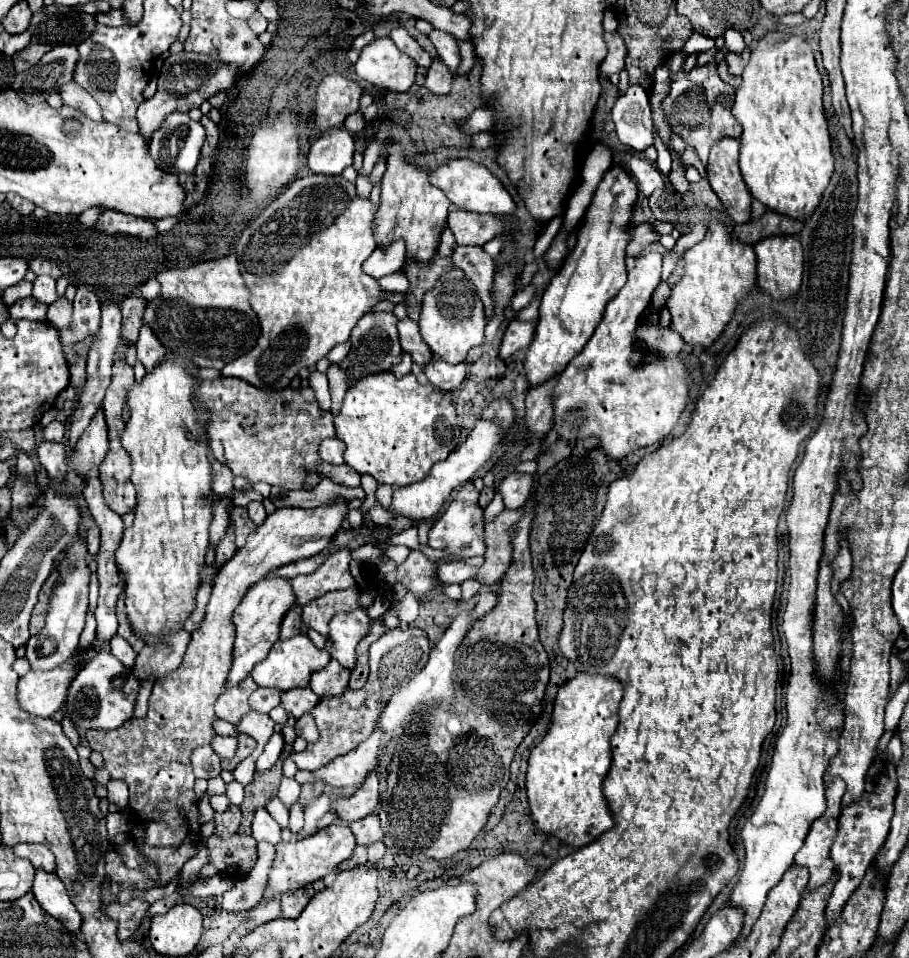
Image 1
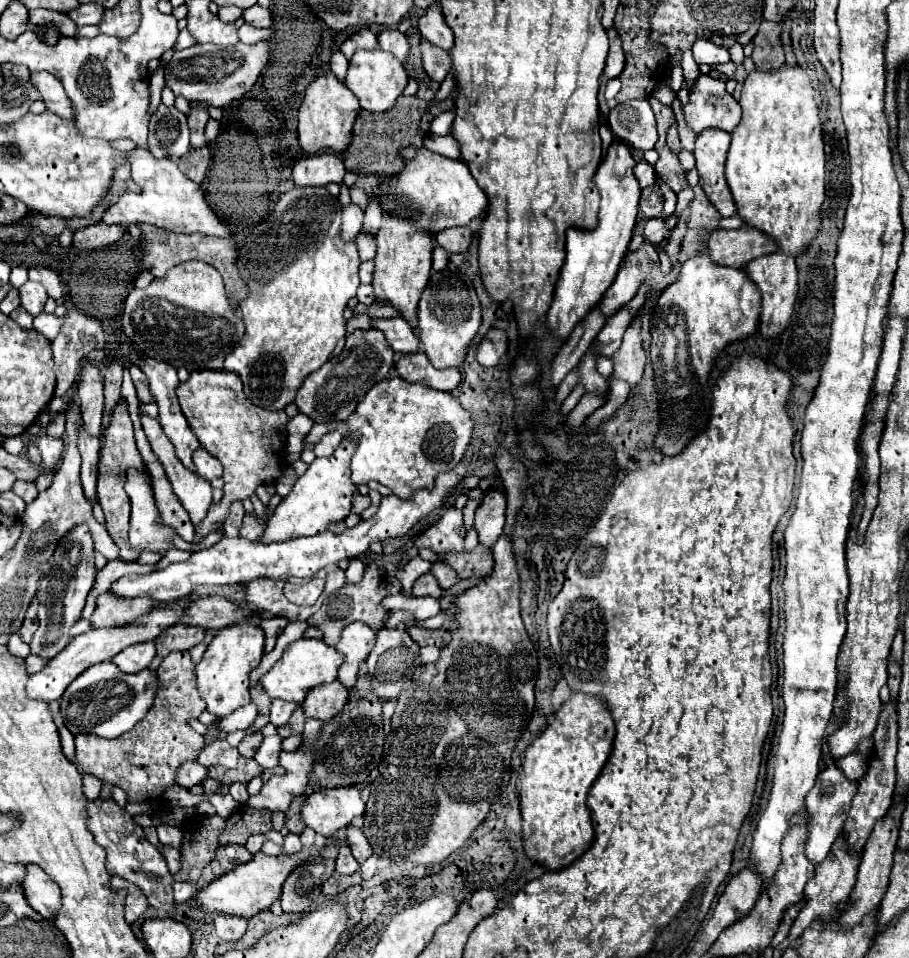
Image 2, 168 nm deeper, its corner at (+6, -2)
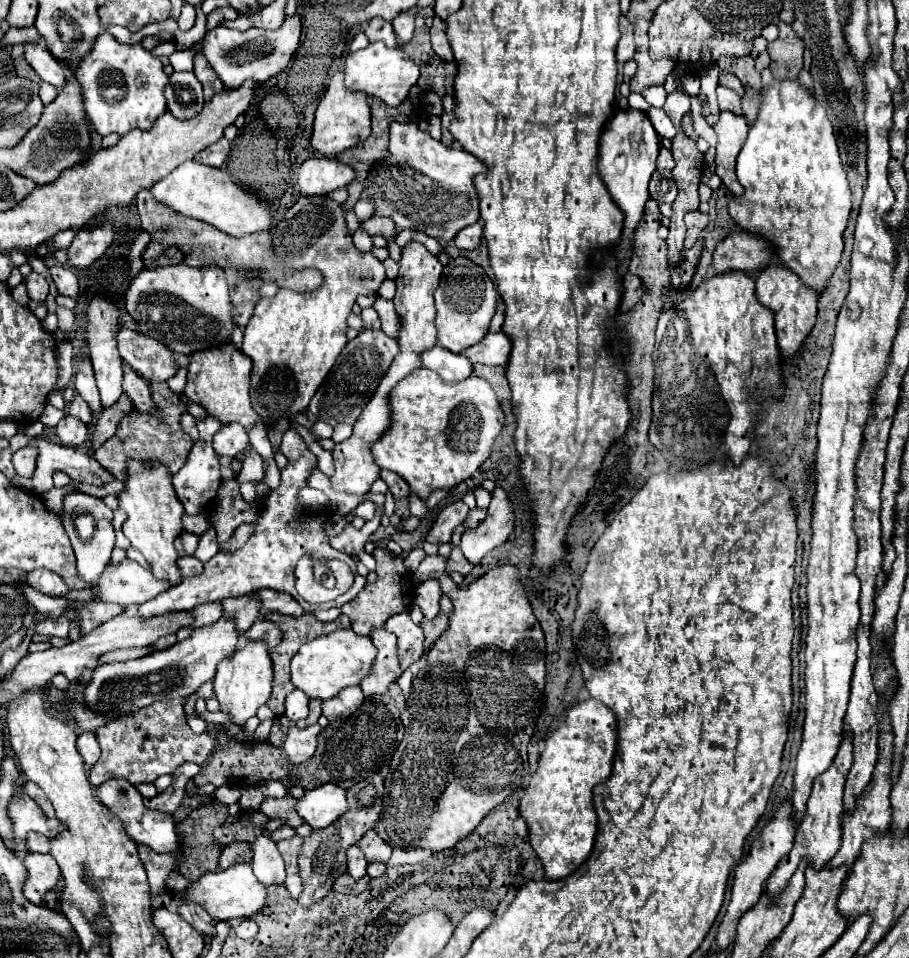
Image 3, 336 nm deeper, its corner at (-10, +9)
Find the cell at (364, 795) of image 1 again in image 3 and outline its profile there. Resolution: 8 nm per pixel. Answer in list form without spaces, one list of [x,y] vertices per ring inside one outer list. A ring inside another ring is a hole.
[[[326,783],[312,791],[306,791],[296,803],[298,815],[312,829],[324,829],[336,821],[348,809],[346,791],[338,785]]]

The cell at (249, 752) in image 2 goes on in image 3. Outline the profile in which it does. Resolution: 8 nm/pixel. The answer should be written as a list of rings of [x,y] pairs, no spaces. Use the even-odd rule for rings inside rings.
[[[284,715],[276,717],[276,719],[274,719],[274,725],[272,725],[272,731],[270,731],[270,739],[268,739],[268,741],[270,741],[272,745],[280,747],[280,745],[284,743],[284,739],[286,739],[288,729],[290,729],[290,721],[288,721]]]

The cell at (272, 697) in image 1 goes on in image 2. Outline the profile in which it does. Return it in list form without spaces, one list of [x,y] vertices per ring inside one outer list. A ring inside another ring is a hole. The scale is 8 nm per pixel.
[[[254,702],[240,706],[238,710],[234,710],[230,716],[218,720],[218,726],[222,732],[234,732],[234,730],[248,730],[252,726],[252,722],[258,716],[258,708]]]

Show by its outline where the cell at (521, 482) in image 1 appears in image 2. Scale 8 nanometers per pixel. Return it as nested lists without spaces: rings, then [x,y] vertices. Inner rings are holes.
[[[490,488],[482,498],[480,508],[476,510],[474,528],[478,530],[480,544],[492,546],[498,540],[498,536],[502,534],[502,526],[504,526],[504,510],[506,510],[504,490]]]

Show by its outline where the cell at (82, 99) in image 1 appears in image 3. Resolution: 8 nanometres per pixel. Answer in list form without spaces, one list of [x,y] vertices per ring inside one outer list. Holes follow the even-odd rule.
[[[26,43],[24,59],[40,75],[42,81],[54,85],[56,89],[62,89],[62,85],[66,85],[66,69],[50,55],[50,51],[44,45]]]

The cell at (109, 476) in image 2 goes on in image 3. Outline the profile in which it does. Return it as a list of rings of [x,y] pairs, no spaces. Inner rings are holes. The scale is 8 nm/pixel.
[[[128,461],[128,463],[134,473],[130,481],[126,483],[128,493],[122,493],[118,497],[120,509],[128,513],[128,521],[124,523],[122,531],[130,539],[132,547],[136,547],[144,555],[144,559],[150,563],[152,575],[156,579],[164,579],[170,585],[178,585],[182,581],[182,575],[176,565],[178,553],[174,547],[174,539],[182,533],[184,509],[180,507],[180,501],[172,489],[172,477],[168,477],[164,469],[156,469],[156,473],[152,473],[152,469],[136,471],[136,461]]]

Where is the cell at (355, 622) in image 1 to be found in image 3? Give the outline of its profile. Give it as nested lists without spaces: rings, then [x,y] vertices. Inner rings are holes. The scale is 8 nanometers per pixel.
[[[383,627],[376,628],[370,636],[378,650],[372,677],[366,677],[362,681],[362,691],[366,697],[372,695],[384,695],[388,691],[388,685],[396,681],[404,672],[397,655],[397,638],[393,633],[388,633]]]

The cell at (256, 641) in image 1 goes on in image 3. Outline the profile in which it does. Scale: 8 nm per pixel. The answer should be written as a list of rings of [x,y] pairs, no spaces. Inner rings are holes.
[[[262,641],[246,643],[242,651],[236,651],[228,661],[222,661],[218,665],[214,677],[214,695],[220,703],[220,711],[228,713],[234,725],[244,727],[244,723],[256,715],[256,709],[268,701],[270,691],[272,691],[272,661]]]

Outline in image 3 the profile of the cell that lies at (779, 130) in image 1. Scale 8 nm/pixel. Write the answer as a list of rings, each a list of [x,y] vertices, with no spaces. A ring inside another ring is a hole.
[[[798,79],[772,81],[768,89],[762,89],[760,113],[756,123],[750,127],[748,139],[736,159],[736,175],[744,187],[744,193],[728,201],[728,213],[734,223],[742,231],[756,233],[772,243],[778,261],[786,269],[796,273],[806,287],[822,295],[828,279],[832,277],[842,257],[842,231],[846,229],[852,209],[852,193],[840,163],[832,123],[828,121],[822,105],[814,99],[810,91],[800,85]]]

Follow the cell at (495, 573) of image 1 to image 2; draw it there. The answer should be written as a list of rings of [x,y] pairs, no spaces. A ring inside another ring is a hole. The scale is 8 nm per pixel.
[[[476,546],[474,550],[470,550],[468,554],[452,554],[452,556],[444,556],[444,560],[458,572],[460,578],[486,578],[490,576],[492,568],[494,568],[494,558],[492,558],[492,550],[484,548],[484,546]]]

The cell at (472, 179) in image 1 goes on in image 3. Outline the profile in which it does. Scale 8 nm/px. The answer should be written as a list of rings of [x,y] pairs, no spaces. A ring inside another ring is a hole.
[[[390,123],[390,143],[388,155],[374,163],[366,177],[366,193],[374,203],[374,217],[388,217],[394,221],[396,233],[404,229],[418,229],[426,235],[438,239],[442,247],[456,237],[456,233],[468,225],[478,223],[478,195],[472,185],[472,177],[484,173],[484,163],[478,161],[474,155],[466,153],[464,149],[448,149],[440,141],[434,141],[426,131],[420,131],[414,123]],[[430,177],[434,183],[426,183]]]

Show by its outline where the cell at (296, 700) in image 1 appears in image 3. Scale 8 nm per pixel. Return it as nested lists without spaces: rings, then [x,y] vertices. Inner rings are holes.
[[[294,689],[288,697],[286,697],[286,717],[292,721],[300,721],[304,717],[308,717],[308,695],[304,695],[304,691]]]

